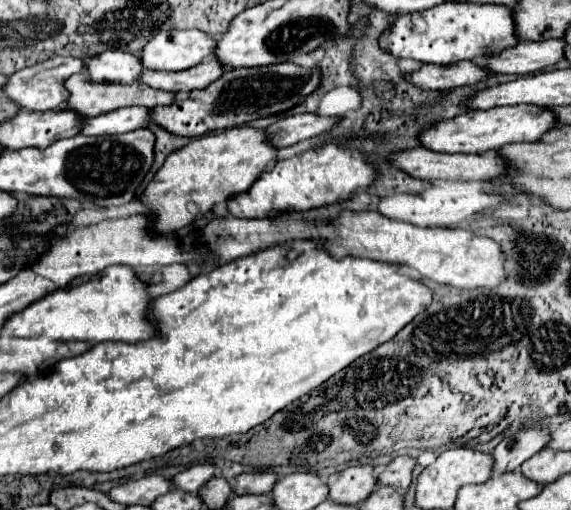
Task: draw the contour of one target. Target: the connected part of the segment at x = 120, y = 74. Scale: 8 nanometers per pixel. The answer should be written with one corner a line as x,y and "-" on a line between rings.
104,51
86,61
86,77
90,83
134,83
142,71
138,55
124,51

